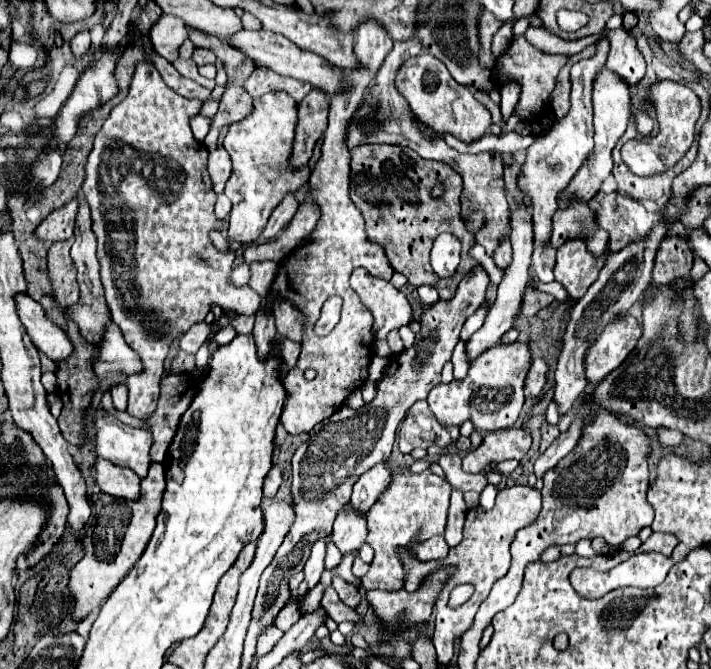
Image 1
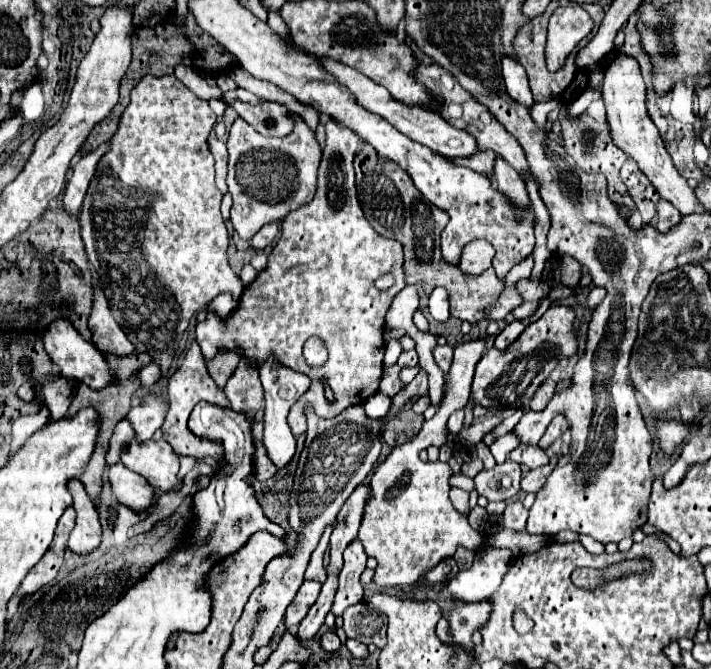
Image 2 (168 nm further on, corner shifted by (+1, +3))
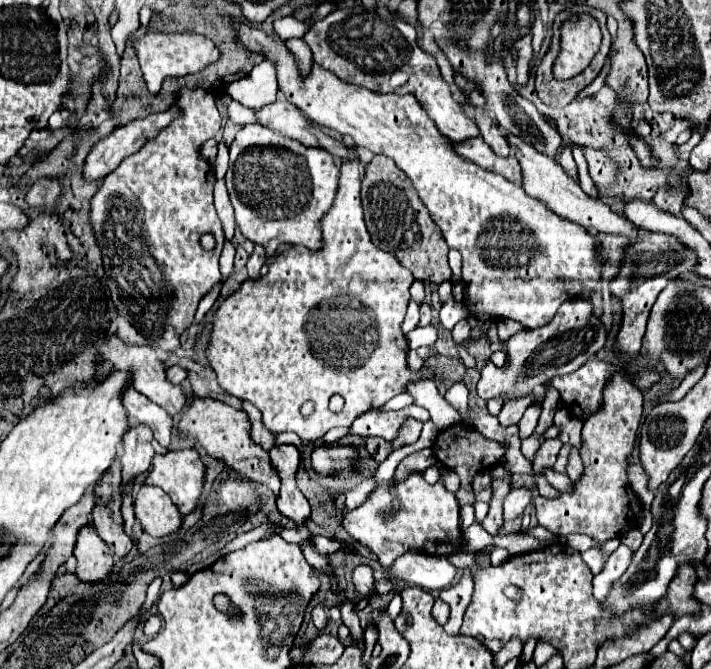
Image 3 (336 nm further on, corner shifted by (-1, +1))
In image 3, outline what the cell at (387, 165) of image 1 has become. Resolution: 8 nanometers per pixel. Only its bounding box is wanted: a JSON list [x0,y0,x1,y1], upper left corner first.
[361,155,451,281]

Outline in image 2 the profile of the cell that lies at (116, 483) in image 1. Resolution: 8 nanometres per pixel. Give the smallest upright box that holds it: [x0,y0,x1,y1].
[109,463,153,513]

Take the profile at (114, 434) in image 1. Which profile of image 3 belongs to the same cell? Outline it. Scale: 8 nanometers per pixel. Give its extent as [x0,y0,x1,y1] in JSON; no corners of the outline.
[147,449,205,515]

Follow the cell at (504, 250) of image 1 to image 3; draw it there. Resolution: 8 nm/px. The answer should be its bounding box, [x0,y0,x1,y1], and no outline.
[237,25,605,329]

